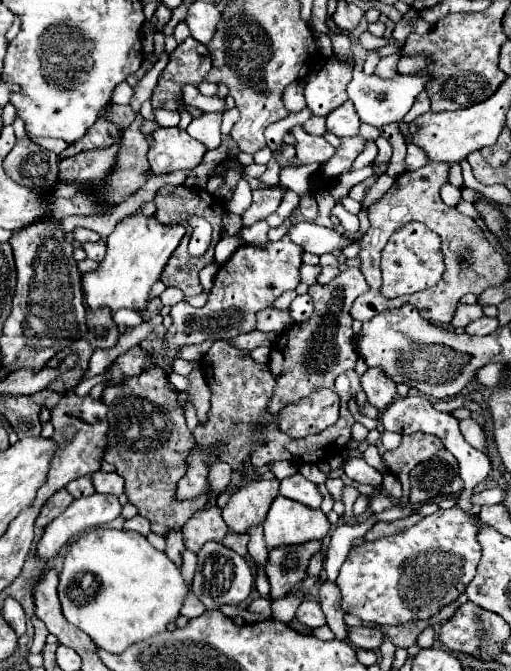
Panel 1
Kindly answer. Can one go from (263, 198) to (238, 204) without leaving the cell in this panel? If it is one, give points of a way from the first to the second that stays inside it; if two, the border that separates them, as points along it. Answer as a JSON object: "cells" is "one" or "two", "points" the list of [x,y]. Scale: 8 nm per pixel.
{"cells":"two","points":[[241,216],[242,213],[244,213],[244,211],[246,211],[246,209],[248,209],[250,205],[252,205],[253,191]]}

